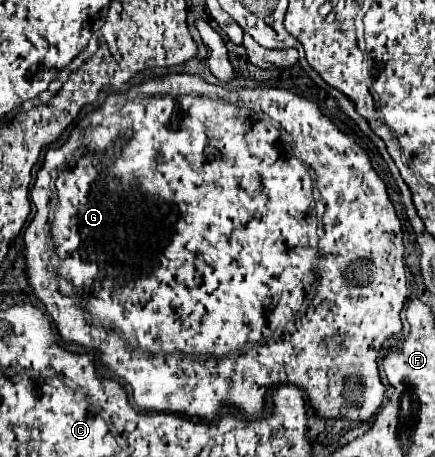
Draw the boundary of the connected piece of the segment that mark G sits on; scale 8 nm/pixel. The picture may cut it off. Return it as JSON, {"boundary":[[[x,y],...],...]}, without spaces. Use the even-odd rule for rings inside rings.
{"boundary":[[[168,74],[168,76],[166,76],[166,78],[160,78],[160,80],[148,80],[148,82],[144,82],[144,84],[140,84],[140,86],[134,86],[134,94],[140,94],[140,96],[136,96],[136,98],[134,98],[134,100],[130,100],[130,102],[126,102],[126,104],[124,104],[124,106],[122,106],[122,108],[120,108],[120,112],[116,112],[116,114],[112,114],[112,116],[106,116],[106,118],[104,118],[104,124],[100,124],[100,126],[96,126],[96,128],[94,128],[94,130],[92,130],[92,128],[88,128],[88,130],[86,130],[86,142],[84,142],[84,146],[82,146],[82,148],[78,148],[78,146],[80,146],[80,140],[78,140],[78,138],[76,138],[76,140],[70,140],[70,142],[68,142],[68,144],[66,144],[66,146],[62,146],[62,148],[55,148],[55,149],[54,149],[54,148],[49,148],[49,149],[48,149],[48,150],[47,150],[47,152],[46,152],[46,154],[45,154],[45,159],[44,159],[44,162],[43,162],[43,165],[42,165],[42,167],[41,167],[41,168],[40,168],[40,172],[37,172],[37,175],[36,175],[36,182],[34,182],[34,186],[32,186],[32,192],[30,192],[30,194],[32,194],[32,196],[34,196],[34,204],[36,204],[36,216],[34,216],[34,220],[32,220],[32,222],[30,222],[30,226],[28,226],[28,228],[26,228],[26,234],[24,234],[24,242],[26,242],[26,250],[28,250],[28,256],[26,256],[26,258],[28,258],[28,262],[26,262],[26,264],[28,264],[28,280],[30,280],[30,284],[32,284],[32,288],[34,288],[34,292],[36,292],[36,296],[38,296],[38,298],[40,298],[40,300],[42,300],[42,302],[44,302],[44,304],[46,304],[46,310],[48,310],[48,314],[50,314],[50,316],[52,316],[52,320],[54,320],[54,322],[56,322],[56,328],[58,328],[58,332],[60,332],[60,336],[62,336],[62,338],[64,338],[64,340],[68,340],[68,342],[78,342],[78,344],[82,344],[82,346],[86,346],[86,348],[90,348],[90,350],[96,350],[96,352],[98,352],[98,354],[100,354],[100,358],[102,358],[102,362],[104,362],[104,364],[106,364],[106,366],[108,366],[108,368],[110,368],[110,370],[112,370],[112,372],[114,372],[114,374],[116,374],[116,376],[120,376],[120,378],[124,378],[124,380],[126,380],[126,382],[128,382],[128,384],[130,384],[130,386],[132,386],[132,398],[134,398],[134,402],[136,402],[136,406],[138,406],[138,408],[140,408],[140,410],[142,410],[142,412],[144,412],[144,410],[154,410],[154,412],[184,412],[184,414],[190,414],[190,416],[202,416],[202,418],[214,418],[214,416],[216,416],[216,414],[218,414],[218,410],[220,410],[220,408],[222,408],[222,406],[224,406],[224,404],[230,404],[230,406],[236,406],[236,408],[238,408],[238,410],[242,410],[242,412],[244,412],[244,414],[248,414],[248,416],[260,416],[260,414],[262,414],[262,406],[264,406],[264,392],[266,392],[266,390],[268,390],[268,388],[270,388],[270,386],[272,386],[272,384],[294,384],[294,386],[298,386],[298,388],[304,388],[304,390],[306,390],[306,394],[310,394],[310,396],[312,396],[312,406],[314,406],[314,408],[316,408],[316,412],[318,412],[318,416],[320,416],[320,418],[338,418],[338,416],[340,416],[340,418],[350,418],[350,420],[358,420],[358,422],[368,422],[368,420],[370,420],[370,418],[372,418],[372,416],[374,416],[374,414],[376,414],[376,412],[378,412],[378,408],[380,408],[380,406],[382,406],[382,402],[384,402],[384,392],[386,392],[386,388],[384,388],[384,386],[382,386],[382,382],[380,382],[380,376],[378,376],[378,362],[376,362],[376,360],[378,360],[378,354],[380,354],[380,346],[382,346],[382,344],[384,344],[384,340],[386,340],[386,338],[388,338],[388,336],[398,336],[398,334],[400,334],[400,330],[402,330],[402,322],[400,322],[400,310],[402,310],[402,306],[404,306],[404,300],[406,300],[406,274],[404,274],[404,246],[402,246],[402,226],[400,226],[400,220],[398,220],[398,216],[396,216],[396,210],[394,210],[394,206],[392,206],[392,202],[390,202],[390,200],[388,200],[388,194],[386,194],[386,186],[384,186],[384,182],[382,182],[382,180],[380,180],[380,176],[378,176],[378,174],[376,174],[376,172],[374,172],[374,168],[372,168],[372,164],[370,164],[370,160],[368,160],[368,154],[366,154],[366,152],[364,152],[364,150],[362,150],[362,148],[360,148],[360,146],[358,146],[358,144],[356,144],[356,142],[354,142],[354,140],[352,140],[352,138],[350,138],[350,136],[346,136],[346,134],[342,134],[342,132],[340,132],[340,130],[338,130],[338,128],[336,128],[336,126],[334,126],[334,124],[332,124],[332,122],[330,122],[330,120],[328,120],[328,118],[326,118],[326,116],[324,116],[324,114],[322,114],[322,112],[320,112],[320,108],[318,108],[318,106],[316,106],[316,104],[314,104],[314,102],[310,102],[310,100],[306,100],[306,98],[302,98],[302,96],[296,96],[296,94],[292,94],[292,92],[290,92],[290,90],[284,90],[284,88],[272,88],[272,86],[266,86],[266,88],[246,88],[246,90],[238,90],[238,92],[236,92],[236,90],[232,90],[232,92],[228,92],[228,90],[224,90],[224,88],[220,88],[220,86],[212,86],[212,84],[208,84],[208,82],[204,82],[204,80],[202,80],[202,78],[200,78],[200,76],[190,76],[190,74]],[[74,148],[78,148],[78,150],[76,150],[76,152],[74,152],[74,154],[72,154],[72,156],[70,156],[70,166],[68,166],[68,170],[66,170],[66,172],[62,172],[62,174],[60,174],[60,176],[58,176],[58,180],[56,180],[56,196],[58,196],[58,210],[56,210],[56,214],[54,214],[54,224],[52,224],[52,238],[54,238],[54,244],[56,244],[56,246],[58,246],[58,248],[56,248],[56,250],[58,250],[58,256],[60,256],[60,268],[58,268],[58,270],[60,270],[60,272],[56,272],[56,278],[58,278],[58,280],[54,280],[54,272],[50,272],[50,220],[48,220],[48,214],[50,214],[50,188],[46,188],[46,184],[50,184],[50,181],[52,181],[52,178],[51,178],[51,175],[50,175],[50,171],[52,171],[52,170],[53,170],[53,169],[57,169],[57,168],[60,168],[60,169],[62,169],[62,168],[63,168],[63,167],[64,167],[64,166],[65,166],[65,164],[66,164],[66,154],[70,154],[70,152],[72,152],[72,150],[74,150]],[[316,264],[320,264],[320,284],[318,284],[318,288],[316,288],[316,294],[314,294],[314,298],[312,298],[312,302],[310,302],[310,308],[308,308],[308,310],[306,310],[306,314],[304,314],[304,316],[302,316],[302,318],[298,318],[298,320],[294,320],[294,316],[296,316],[296,314],[298,314],[298,310],[300,310],[300,308],[302,308],[302,304],[304,304],[304,298],[306,298],[306,294],[308,294],[308,292],[310,292],[310,288],[312,288],[312,284],[314,284],[314,278],[316,278]],[[292,320],[294,320],[294,322],[296,322],[296,330],[294,330],[294,332],[292,332],[292,334],[288,334],[288,332],[286,332],[286,328],[288,328],[288,324],[290,324],[290,322],[292,322]]]}

